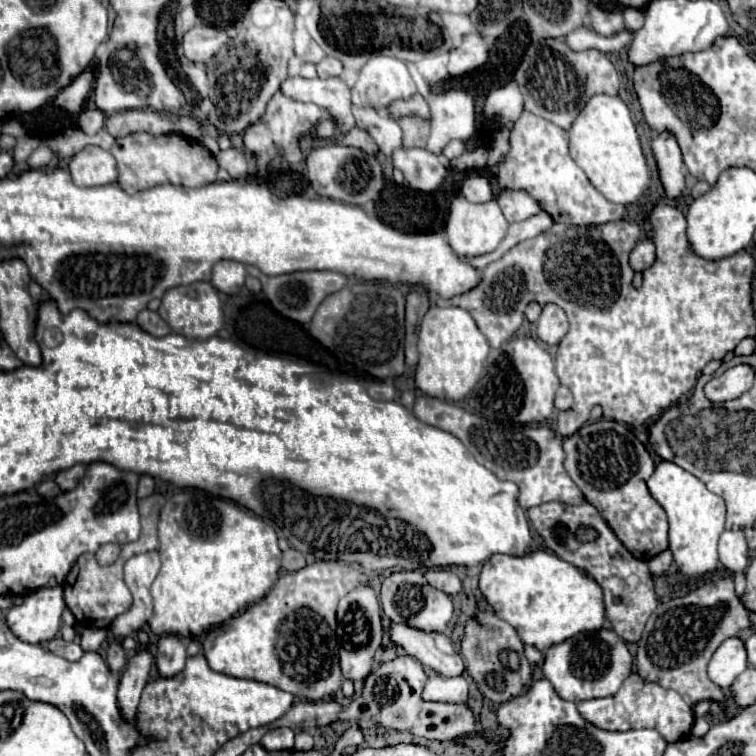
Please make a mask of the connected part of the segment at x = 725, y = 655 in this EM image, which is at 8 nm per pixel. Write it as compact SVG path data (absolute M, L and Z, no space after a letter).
M728 637L714 653L708 665L708 677L720 685L724 691L730 689L736 675L740 675L748 667L746 649L740 637Z

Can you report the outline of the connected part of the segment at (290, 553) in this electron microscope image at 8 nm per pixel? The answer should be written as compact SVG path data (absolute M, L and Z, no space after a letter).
M288 549L282 557L282 567L286 571L300 571L302 567L306 567L306 557L304 553L296 551L296 549Z

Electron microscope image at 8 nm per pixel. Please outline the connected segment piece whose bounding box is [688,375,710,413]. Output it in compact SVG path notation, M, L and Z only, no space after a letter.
M702 375L700 379L698 379L698 385L696 385L696 393L690 397L690 407L688 407L688 411L690 413L696 413L696 411L702 411L702 409L708 409L710 407L710 401L704 397L704 393L702 393L702 387L704 387L704 383L706 383L706 375Z

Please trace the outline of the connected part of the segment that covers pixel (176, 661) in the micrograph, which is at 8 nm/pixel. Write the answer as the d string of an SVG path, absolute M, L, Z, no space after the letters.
M164 635L158 641L158 651L154 655L156 675L160 677L174 677L184 669L186 663L186 645L176 635Z

